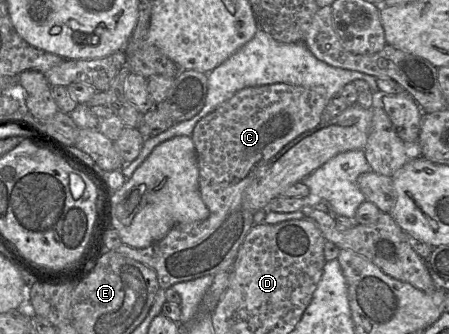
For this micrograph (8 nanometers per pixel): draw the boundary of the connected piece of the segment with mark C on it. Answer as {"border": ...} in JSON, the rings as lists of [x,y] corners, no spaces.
{"border":[[[285,83],[264,85],[259,87],[248,87],[235,93],[230,99],[228,99],[223,104],[221,104],[217,109],[215,109],[213,112],[209,113],[204,118],[202,118],[195,125],[191,135],[191,139],[195,146],[197,162],[198,162],[199,192],[204,204],[209,210],[208,218],[203,221],[198,221],[193,223],[177,224],[168,232],[168,234],[163,239],[155,242],[154,244],[146,248],[134,248],[124,243],[121,243],[121,245],[119,245],[116,248],[116,250],[110,250],[110,251],[116,251],[128,258],[131,258],[135,261],[138,261],[154,269],[157,273],[157,278],[158,278],[158,283],[160,285],[160,288],[165,290],[172,287],[176,283],[187,282],[200,277],[204,277],[206,275],[215,275],[221,271],[229,270],[232,267],[237,257],[240,246],[242,245],[245,237],[247,236],[247,234],[249,233],[249,231],[254,225],[253,223],[254,214],[252,214],[251,210],[247,208],[245,204],[245,190],[248,187],[248,185],[252,182],[255,176],[256,169],[262,164],[272,159],[274,156],[276,156],[289,142],[294,140],[296,137],[298,137],[299,135],[301,135],[302,133],[308,130],[315,128],[322,121],[322,114],[324,108],[326,107],[330,99],[331,98],[328,98],[328,94],[324,87],[308,88],[302,86],[289,85]]]}

